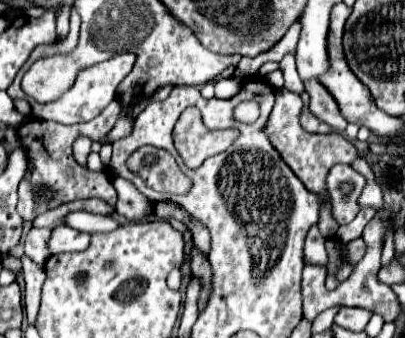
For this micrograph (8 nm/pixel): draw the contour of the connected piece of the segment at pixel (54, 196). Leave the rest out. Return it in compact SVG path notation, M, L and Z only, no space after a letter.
M112 101L96 119L88 123L78 125L62 125L54 121L26 121L18 129L20 145L24 147L28 161L34 161L34 173L26 173L18 187L18 213L24 221L32 221L36 215L58 207L62 203L70 203L76 199L88 199L88 197L100 197L108 205L116 203L116 189L112 185L112 173L108 169L102 171L90 171L76 163L72 157L72 143L80 135L90 137L92 141L98 141L104 133L112 129L112 125L118 121L118 117L124 113L124 105L120 101Z

